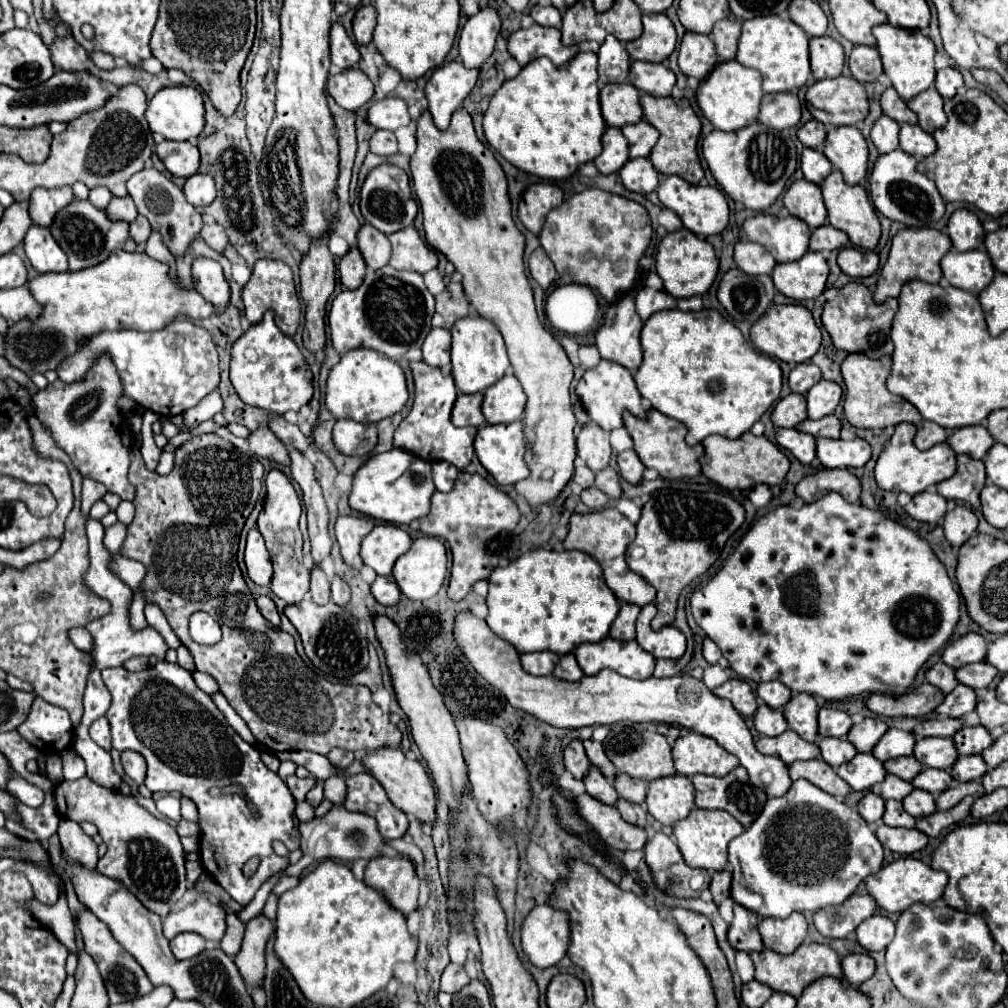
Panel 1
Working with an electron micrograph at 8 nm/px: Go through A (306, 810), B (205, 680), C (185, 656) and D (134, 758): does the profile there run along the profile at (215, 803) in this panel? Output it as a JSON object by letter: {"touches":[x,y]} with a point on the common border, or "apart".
{"A":{"touches":[295,812]},"B":{"touches":[198,685]},"C":{"touches":[183,667]},"D":{"touches":[142,757]}}

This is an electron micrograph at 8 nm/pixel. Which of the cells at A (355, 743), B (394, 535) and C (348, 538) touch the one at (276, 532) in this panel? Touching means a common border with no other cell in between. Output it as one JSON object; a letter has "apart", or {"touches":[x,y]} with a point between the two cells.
{"A":{"touches":[262,483]},"B":"apart","C":"apart"}

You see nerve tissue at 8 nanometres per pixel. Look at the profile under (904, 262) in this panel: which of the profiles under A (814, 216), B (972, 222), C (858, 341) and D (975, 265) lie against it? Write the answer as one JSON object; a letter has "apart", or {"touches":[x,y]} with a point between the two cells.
{"A":"apart","B":{"touches":[950,239]},"C":{"touches":[883,301]},"D":{"touches":[940,266]}}

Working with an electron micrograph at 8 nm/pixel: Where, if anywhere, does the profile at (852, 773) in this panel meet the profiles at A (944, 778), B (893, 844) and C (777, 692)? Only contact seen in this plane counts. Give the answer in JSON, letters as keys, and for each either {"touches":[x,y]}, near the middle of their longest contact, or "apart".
{"A":"apart","B":"apart","C":"apart"}

